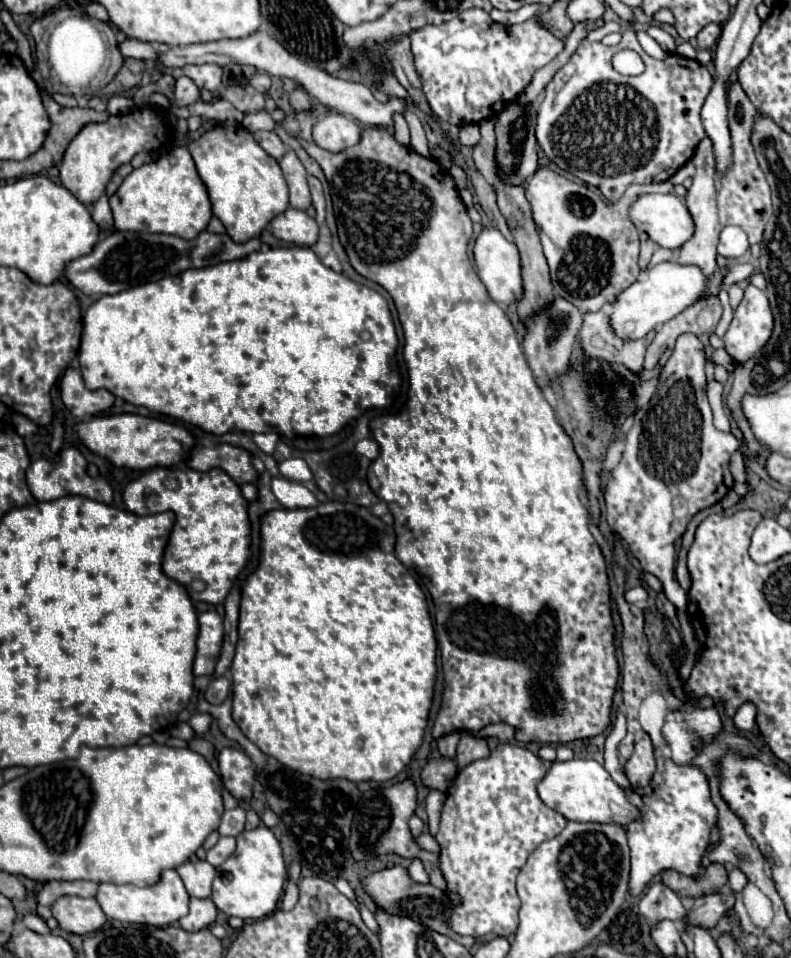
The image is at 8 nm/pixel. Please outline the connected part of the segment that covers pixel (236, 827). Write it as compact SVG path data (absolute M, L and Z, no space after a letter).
M239 806L235 810L225 810L219 826L221 836L239 836L245 828L245 810Z

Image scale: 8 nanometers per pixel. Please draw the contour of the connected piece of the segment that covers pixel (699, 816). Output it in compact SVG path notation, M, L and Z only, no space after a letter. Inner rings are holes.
M657 758L657 772L647 788L629 792L629 800L641 810L641 820L627 826L631 848L629 896L641 896L655 874L675 870L683 876L703 876L703 856L711 828L717 822L717 808L709 796L709 784L695 766L677 766L667 758Z

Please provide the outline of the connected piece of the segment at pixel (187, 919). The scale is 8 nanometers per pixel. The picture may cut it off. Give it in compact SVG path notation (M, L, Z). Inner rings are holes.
M191 898L189 914L183 916L179 920L179 924L187 932L199 932L203 928L209 928L217 920L217 914L219 914L219 910L217 910L217 906L213 904L211 898L205 898L205 900Z

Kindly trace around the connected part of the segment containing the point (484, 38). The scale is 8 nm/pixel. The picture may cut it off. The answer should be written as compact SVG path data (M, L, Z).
M471 8L443 26L425 26L421 30L415 30L411 34L411 48L431 110L437 114L439 120L455 126L465 126L493 118L505 106L515 102L517 96L525 90L525 86L531 82L535 70L543 68L563 50L563 40L555 38L549 30L545 30L537 22L537 16L517 26L503 26L493 22L485 10Z

